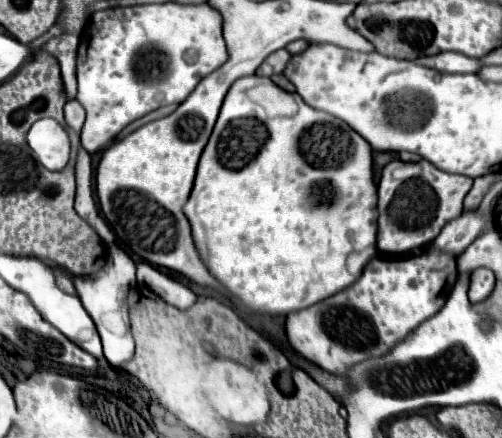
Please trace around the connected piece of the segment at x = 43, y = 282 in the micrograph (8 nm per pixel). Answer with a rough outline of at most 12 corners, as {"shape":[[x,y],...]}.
{"shape":[[46,264],[24,282],[42,318],[68,340],[102,358],[92,318],[78,296],[54,284]]}

